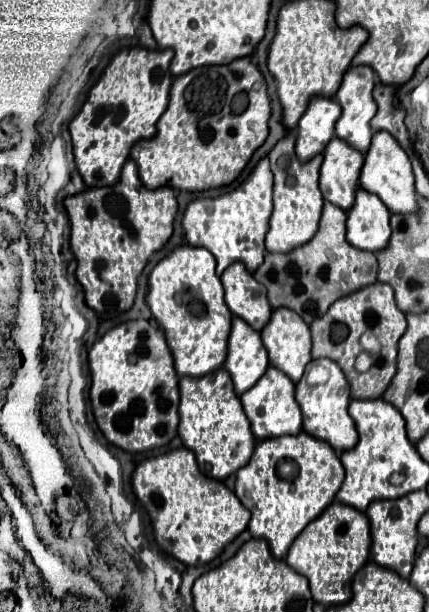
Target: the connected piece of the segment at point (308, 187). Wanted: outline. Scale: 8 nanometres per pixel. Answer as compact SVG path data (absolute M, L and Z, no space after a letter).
M291 130L283 140L279 140L267 154L271 162L271 172L275 176L273 186L273 214L269 220L269 232L265 238L269 252L289 252L313 238L319 226L319 216L323 208L323 196L319 190L319 168L323 156L315 156L307 162L299 162L295 156L295 130Z

